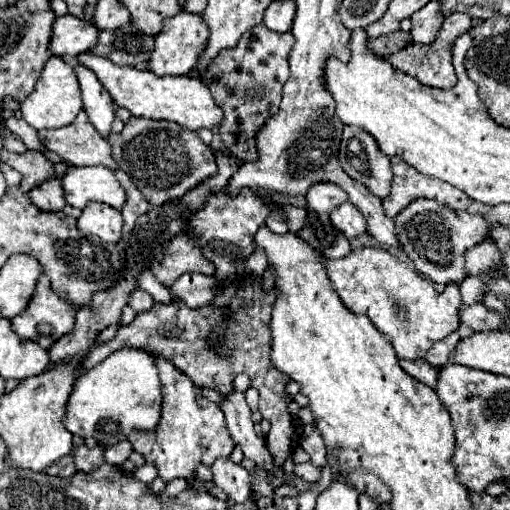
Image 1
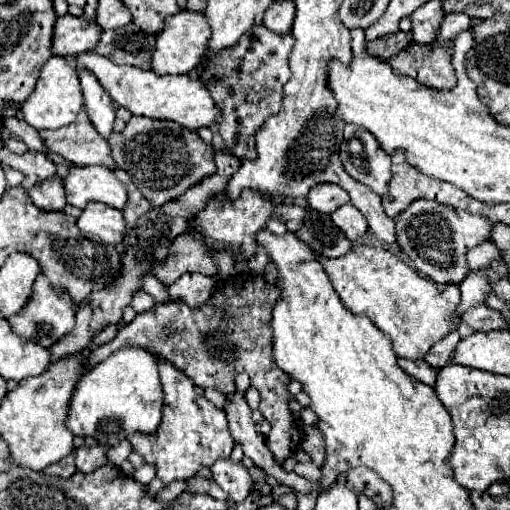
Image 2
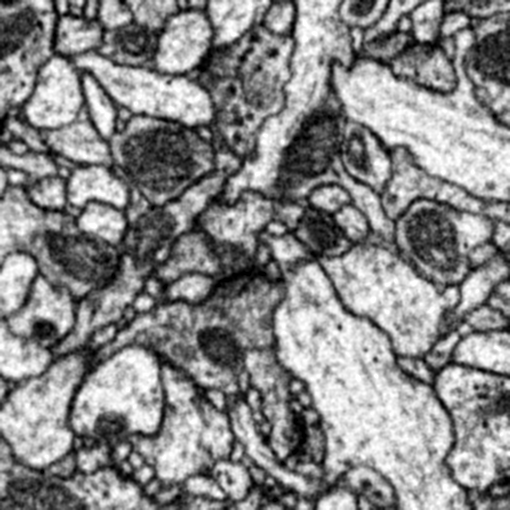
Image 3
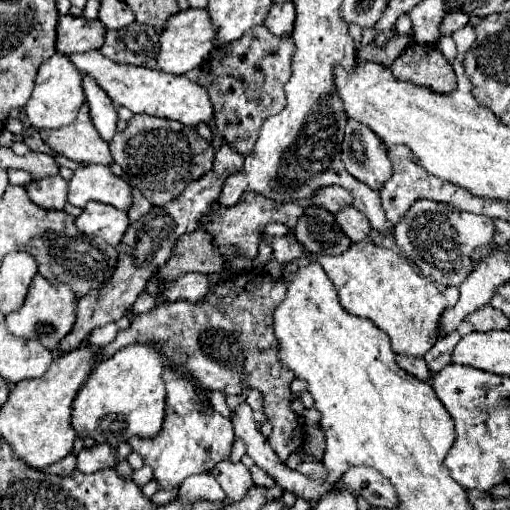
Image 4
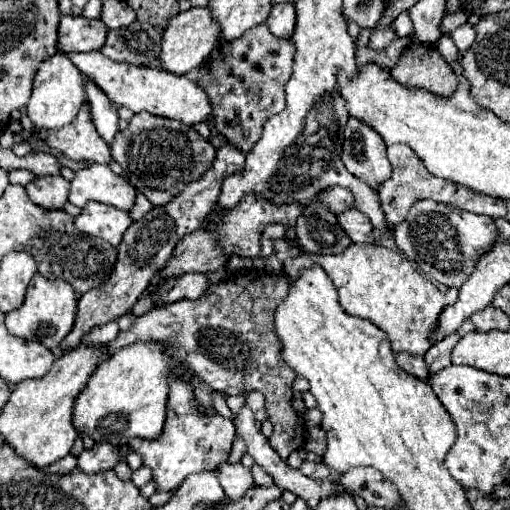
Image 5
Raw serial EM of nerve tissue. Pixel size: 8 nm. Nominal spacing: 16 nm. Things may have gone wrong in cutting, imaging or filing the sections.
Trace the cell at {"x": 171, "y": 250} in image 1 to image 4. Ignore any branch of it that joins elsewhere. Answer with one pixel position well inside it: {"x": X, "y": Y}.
{"x": 197, "y": 253}

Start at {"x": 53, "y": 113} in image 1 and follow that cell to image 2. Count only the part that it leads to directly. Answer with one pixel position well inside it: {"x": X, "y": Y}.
{"x": 57, "y": 100}

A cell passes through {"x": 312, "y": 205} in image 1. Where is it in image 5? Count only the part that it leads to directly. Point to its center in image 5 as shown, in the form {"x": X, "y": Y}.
{"x": 339, "y": 199}

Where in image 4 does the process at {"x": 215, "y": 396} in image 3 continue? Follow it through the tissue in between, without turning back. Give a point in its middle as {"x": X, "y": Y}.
{"x": 219, "y": 400}

